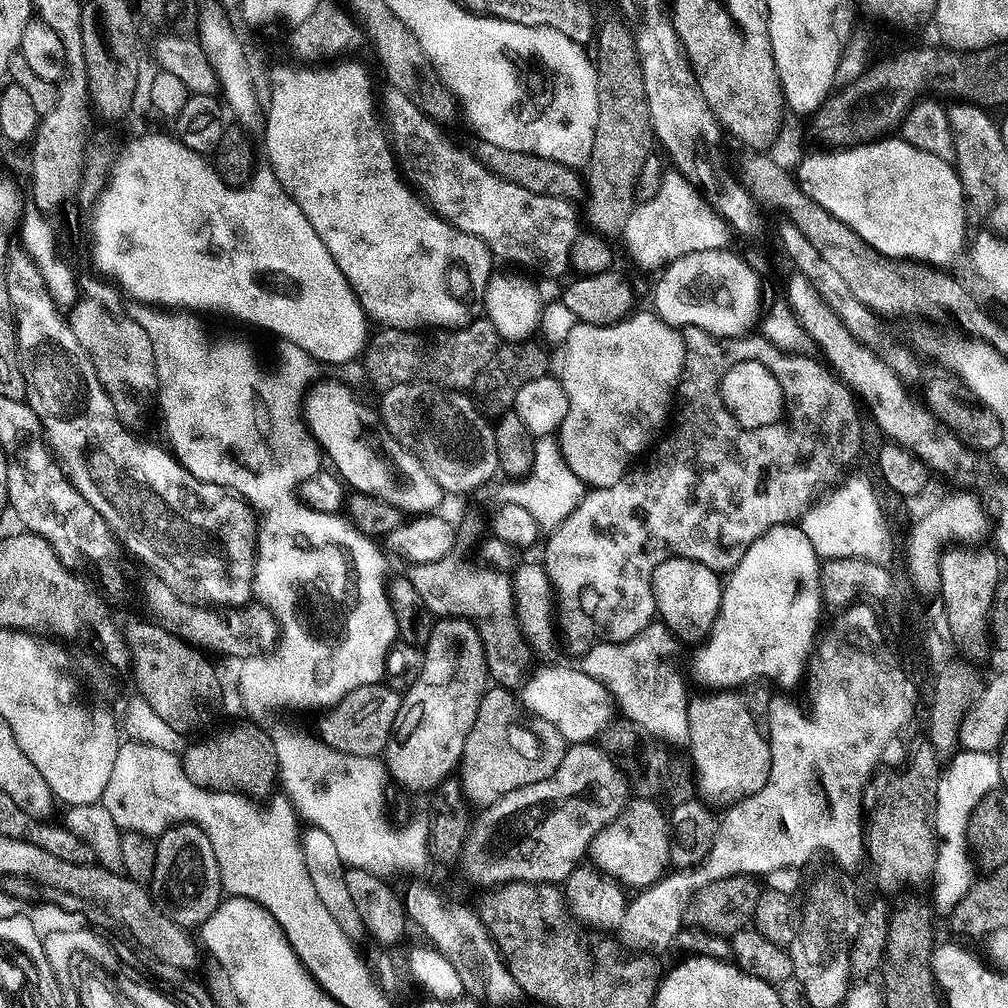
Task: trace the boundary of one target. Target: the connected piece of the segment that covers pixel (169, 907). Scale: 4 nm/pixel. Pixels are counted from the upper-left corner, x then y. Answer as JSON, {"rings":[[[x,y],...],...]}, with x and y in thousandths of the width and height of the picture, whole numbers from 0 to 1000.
{"rings":[[[189,815],[173,817],[160,825],[163,826],[159,833],[157,829],[154,834],[155,854],[150,880],[170,913],[188,923],[193,922],[193,917],[194,920],[201,919],[220,892],[218,864],[216,851],[212,851],[212,839],[208,839],[208,831],[204,831],[202,824]]]}

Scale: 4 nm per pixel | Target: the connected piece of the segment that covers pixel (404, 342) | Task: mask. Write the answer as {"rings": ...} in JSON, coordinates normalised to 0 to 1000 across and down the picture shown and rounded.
{"rings":[[[483,315],[469,316],[467,321],[459,325],[429,327],[424,332],[413,327],[381,325],[374,333],[372,330],[368,334],[359,362],[377,387],[414,379],[464,387],[471,382],[474,371],[482,367],[482,359],[490,355],[497,340],[498,336]]]}

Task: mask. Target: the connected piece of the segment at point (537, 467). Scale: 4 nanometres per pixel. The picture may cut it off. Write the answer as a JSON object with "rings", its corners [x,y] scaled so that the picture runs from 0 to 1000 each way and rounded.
{"rings":[[[537,433],[530,440],[528,467],[519,474],[504,478],[500,484],[499,495],[503,499],[513,500],[526,506],[526,510],[530,510],[537,525],[550,526],[570,506],[580,487],[579,477],[563,463],[553,438],[546,433]]]}

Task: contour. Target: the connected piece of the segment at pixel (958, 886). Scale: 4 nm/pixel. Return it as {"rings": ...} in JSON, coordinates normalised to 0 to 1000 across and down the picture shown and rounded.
{"rings":[[[950,745],[948,751],[932,767],[928,803],[929,849],[924,874],[929,875],[927,894],[930,902],[943,903],[959,886],[966,874],[966,850],[960,840],[962,808],[974,792],[993,781],[992,755],[983,746]]]}

